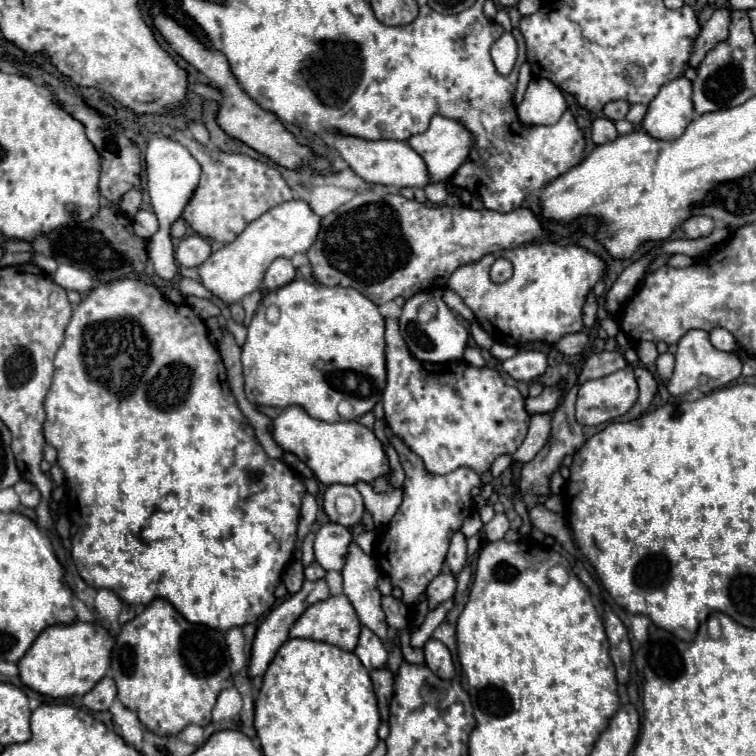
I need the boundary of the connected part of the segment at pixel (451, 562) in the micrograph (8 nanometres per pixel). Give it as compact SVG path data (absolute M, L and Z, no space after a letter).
M460 531L454 533L454 537L452 537L452 543L450 543L450 549L448 549L448 557L446 557L446 565L448 565L446 569L454 577L458 577L462 567L466 565L466 537Z

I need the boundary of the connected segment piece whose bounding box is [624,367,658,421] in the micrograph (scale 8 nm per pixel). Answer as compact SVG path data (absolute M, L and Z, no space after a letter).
M636 367L636 379L638 379L638 387L640 387L640 397L638 397L638 403L624 415L624 421L636 419L638 415L646 413L646 409L650 407L656 391L658 391L658 381L646 367Z

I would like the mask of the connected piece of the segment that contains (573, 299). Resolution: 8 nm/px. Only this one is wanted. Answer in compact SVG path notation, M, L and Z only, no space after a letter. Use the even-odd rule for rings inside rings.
M544 241L496 251L484 255L476 263L466 263L450 275L448 287L460 295L464 305L468 305L476 315L480 327L496 343L522 347L530 341L544 341L554 345L568 333L584 331L582 305L594 283L604 277L604 269L604 261L584 247L560 247L556 243ZM498 257L504 257L514 265L514 275L502 285L492 283L488 275L492 263Z

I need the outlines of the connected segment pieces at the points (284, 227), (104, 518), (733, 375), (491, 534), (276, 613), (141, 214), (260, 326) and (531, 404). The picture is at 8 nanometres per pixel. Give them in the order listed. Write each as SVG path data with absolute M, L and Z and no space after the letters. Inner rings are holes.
M288 201L282 203L256 221L252 221L244 233L240 233L232 243L214 251L200 267L200 283L226 305L238 303L242 297L250 295L262 285L264 273L270 263L278 257L294 257L296 253L304 253L316 241L320 229L320 217L316 217L304 201Z
M120 279L118 283L98 285L74 309L74 315L66 327L66 339L56 353L54 367L56 367L54 381L44 401L44 407L46 407L44 437L46 437L46 443L56 447L58 465L64 469L70 503L70 519L78 529L76 535L70 539L72 541L70 555L78 567L80 577L90 587L114 591L128 605L140 605L140 603L148 605L156 597L168 599L176 607L176 611L180 611L190 623L204 623L206 627L212 627L216 631L228 631L232 627L256 623L258 617L264 615L266 609L270 611L270 607L274 605L276 601L274 589L280 583L280 575L284 567L292 563L294 549L296 549L300 503L306 493L306 487L300 479L294 477L292 469L284 461L268 459L266 453L262 451L260 443L254 437L252 427L248 425L246 417L242 415L242 411L238 409L234 401L234 395L230 393L222 357L216 345L208 341L208 331L204 327L204 321L200 321L190 307L174 305L172 301L162 297L152 285L146 285L138 279ZM112 355L118 355L118 357L126 355L126 363L118 363L118 359L108 361L106 357L112 357ZM214 487L220 487L218 501L216 501L216 495L210 493L210 491L216 491ZM148 543L156 543L156 547L160 549L150 549Z
M692 329L678 343L676 367L674 367L672 379L668 381L668 391L674 397L680 397L692 389L698 389L702 393L710 393L712 389L718 389L718 387L724 387L724 385L736 381L740 377L740 373L742 373L742 363L736 353L716 351L716 347L712 347L706 331Z
M494 513L492 521L484 527L486 541L500 541L506 535L508 529L510 529L510 523L508 523L506 515L504 513Z
M324 579L320 581L304 581L302 589L296 593L296 595L290 595L288 599L284 599L280 605L276 605L266 617L264 621L258 625L258 631L256 631L256 637L254 637L254 643L252 643L252 657L250 657L250 663L248 663L248 677L254 679L254 677L262 677L266 673L266 667L270 665L270 661L274 659L276 651L280 649L280 645L288 639L288 631L290 627L296 623L296 619L316 601L322 601L330 595L328 591L328 585Z
M138 211L138 215L134 217L134 233L142 239L150 239L154 233L158 231L158 219L152 211Z
M294 279L292 283L270 291L260 301L248 325L246 343L242 347L242 365L244 391L250 403L270 405L278 409L300 405L308 415L332 423L342 421L338 405L344 397L350 397L350 419L354 421L376 405L386 387L384 317L378 313L378 307L370 299L352 287L328 287L306 279Z
M564 381L562 389L560 387L544 387L544 393L536 399L528 397L526 399L526 409L528 413L552 413L558 407L558 399L564 395Z

